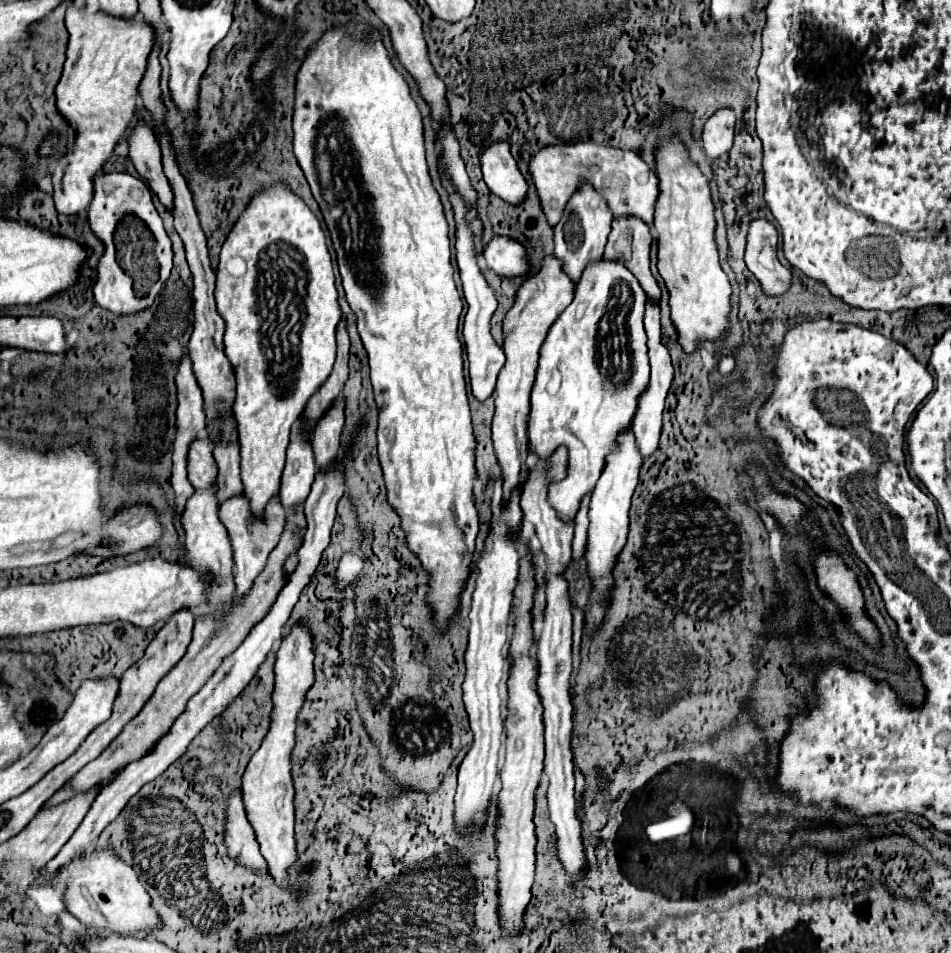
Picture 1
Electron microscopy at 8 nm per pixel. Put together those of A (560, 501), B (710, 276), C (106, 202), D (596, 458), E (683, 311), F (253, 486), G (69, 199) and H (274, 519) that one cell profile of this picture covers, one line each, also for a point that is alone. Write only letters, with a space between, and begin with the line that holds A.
A D
B E
C
F
G
H

